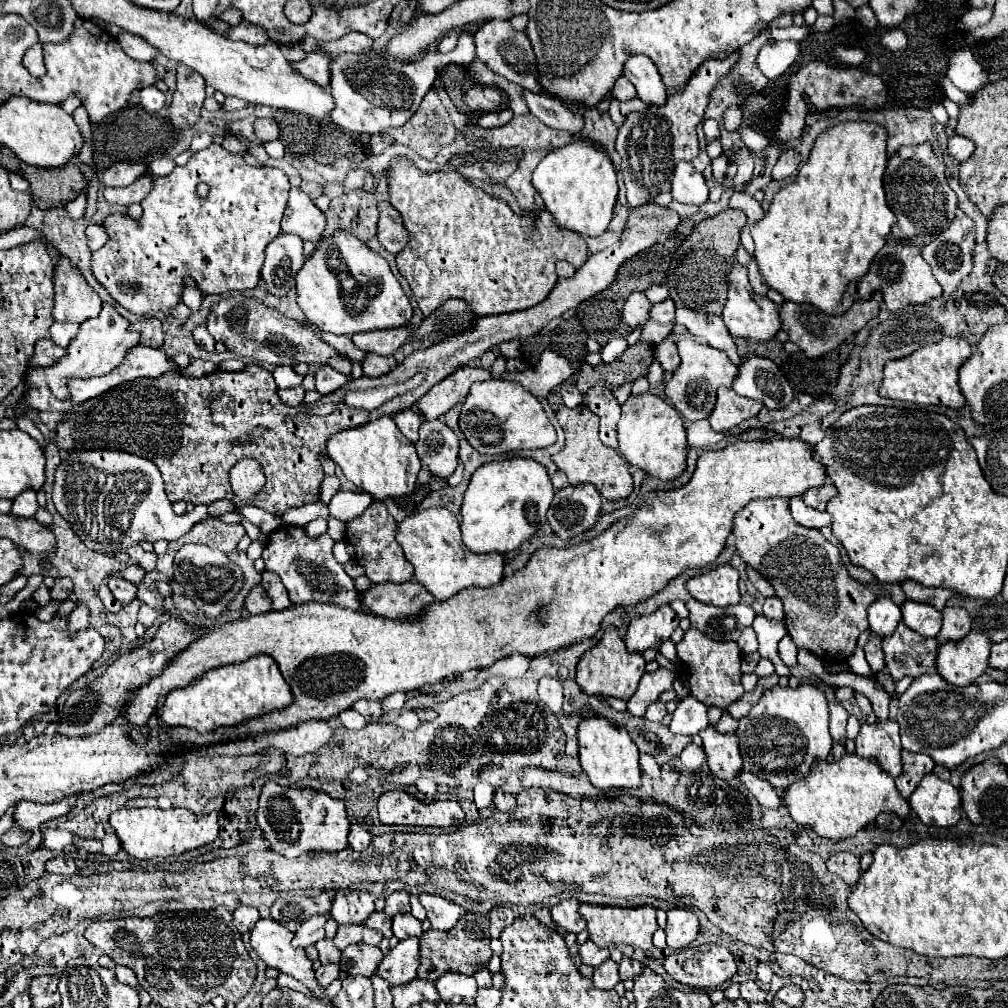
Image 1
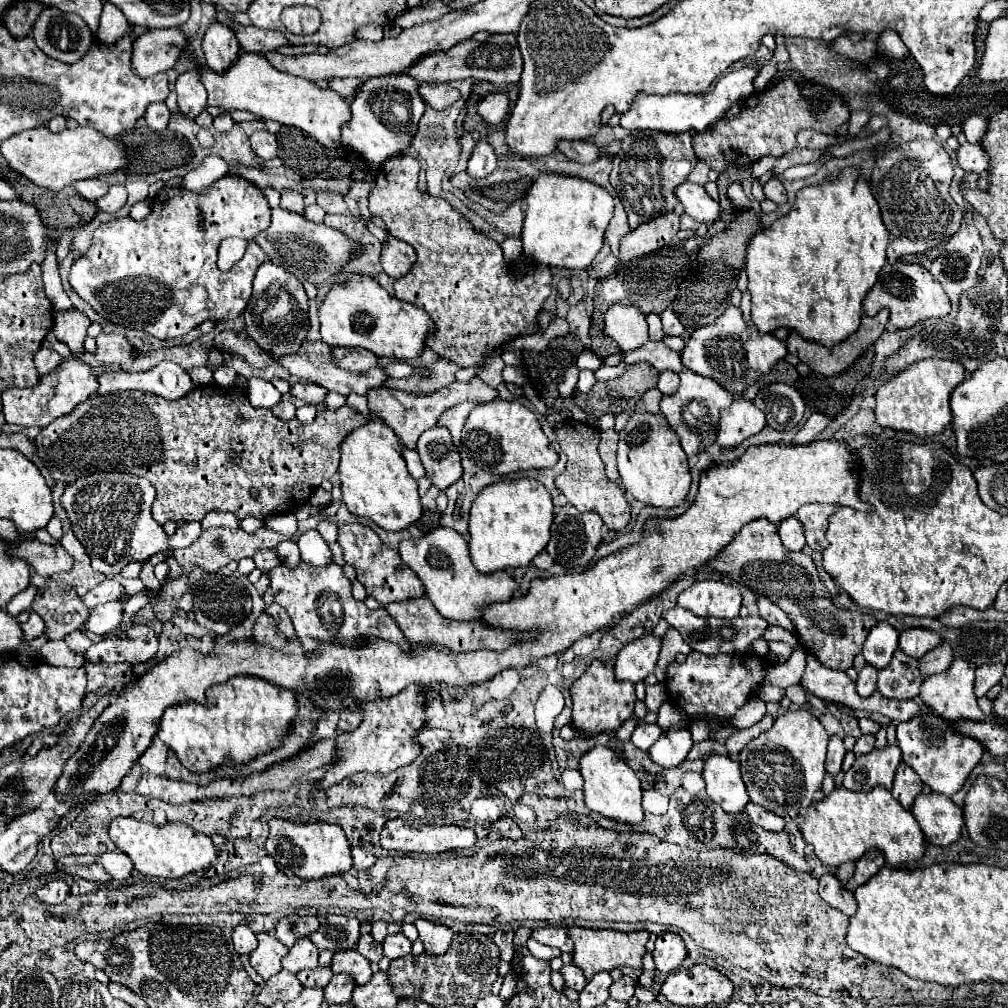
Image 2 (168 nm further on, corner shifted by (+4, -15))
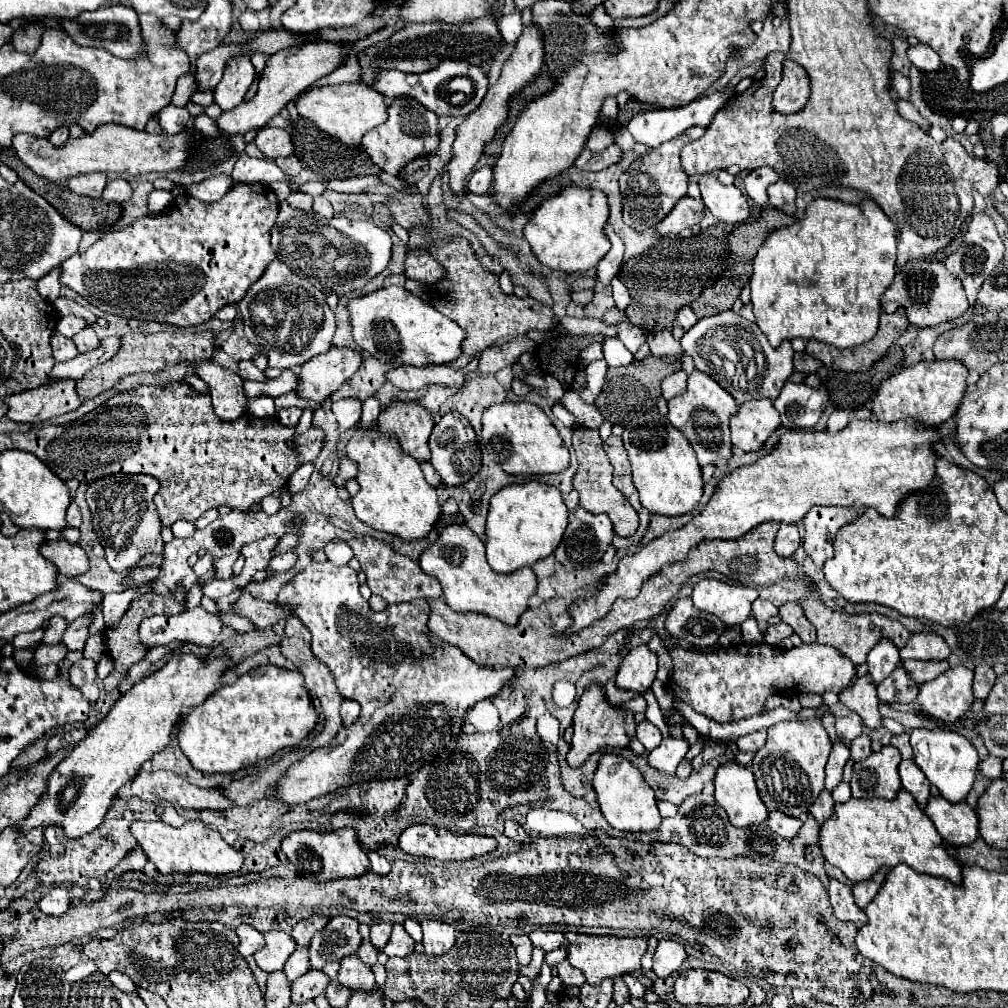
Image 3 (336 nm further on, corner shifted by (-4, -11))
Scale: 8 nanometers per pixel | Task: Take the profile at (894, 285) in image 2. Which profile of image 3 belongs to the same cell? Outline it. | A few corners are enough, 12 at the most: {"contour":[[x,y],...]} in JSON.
{"contour":[[913,259],[897,271],[881,309],[911,325],[963,315],[961,281],[943,263]]}

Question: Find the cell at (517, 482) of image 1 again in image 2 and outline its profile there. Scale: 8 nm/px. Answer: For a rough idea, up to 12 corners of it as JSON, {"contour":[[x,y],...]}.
{"contour":[[535,479],[473,501],[469,551],[483,573],[525,567],[551,539]]}

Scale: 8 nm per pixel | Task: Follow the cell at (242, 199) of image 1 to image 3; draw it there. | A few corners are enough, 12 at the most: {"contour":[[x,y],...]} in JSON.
{"contour":[[269,185],[179,195],[61,263],[125,319],[207,323],[277,257]]}

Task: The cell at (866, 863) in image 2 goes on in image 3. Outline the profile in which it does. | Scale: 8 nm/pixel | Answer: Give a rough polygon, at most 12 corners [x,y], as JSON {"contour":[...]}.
{"contour":[[879,869],[871,879],[853,883],[851,891],[863,910],[879,891],[889,869]]}

